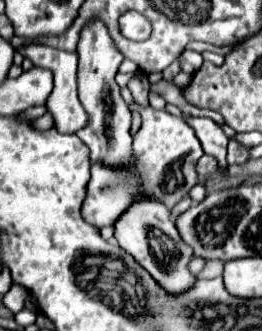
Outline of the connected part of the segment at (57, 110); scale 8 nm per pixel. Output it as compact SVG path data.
M28 46L20 50L22 56L30 58L34 62L34 66L40 68L50 68L54 72L54 90L48 96L48 112L54 114L54 122L56 128L60 132L66 134L74 134L78 130L82 130L84 126L88 126L88 114L82 108L80 100L78 100L78 92L76 92L76 68L78 68L78 56L76 52L66 52L66 50L58 50L58 48L48 48L48 46Z

